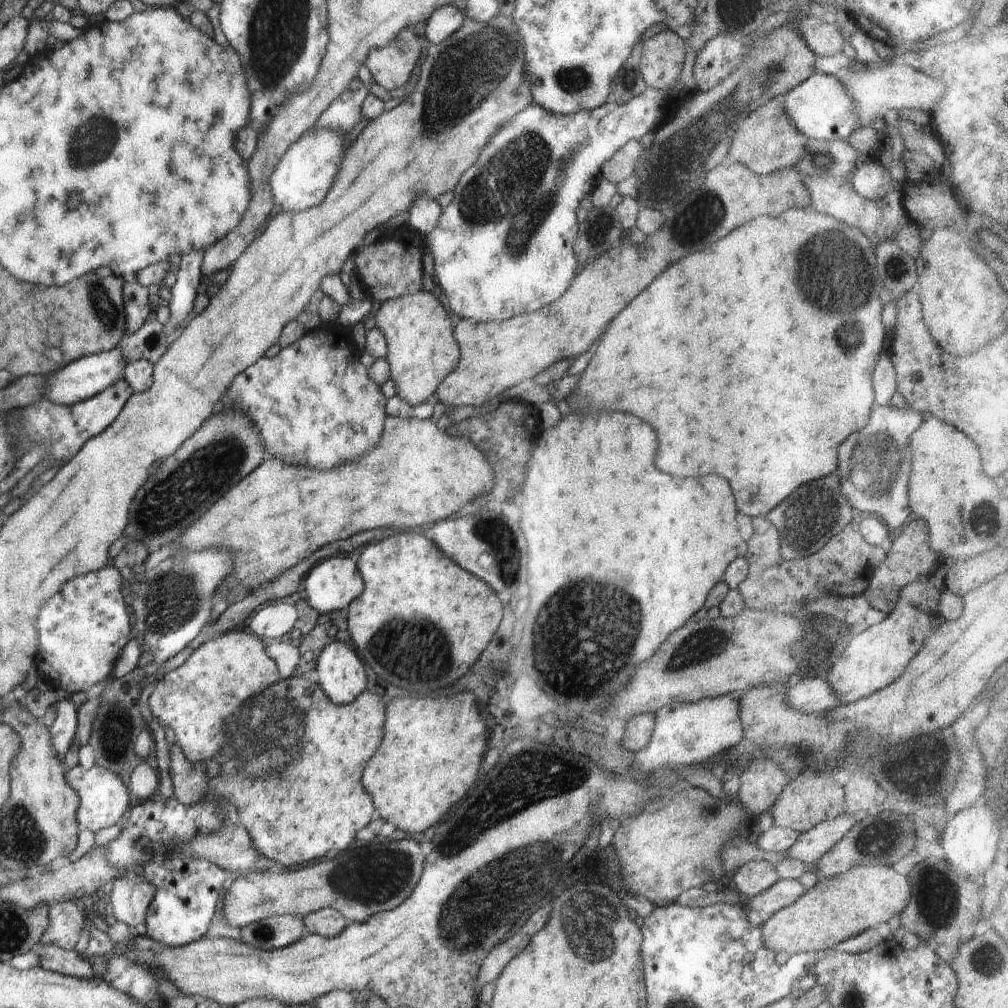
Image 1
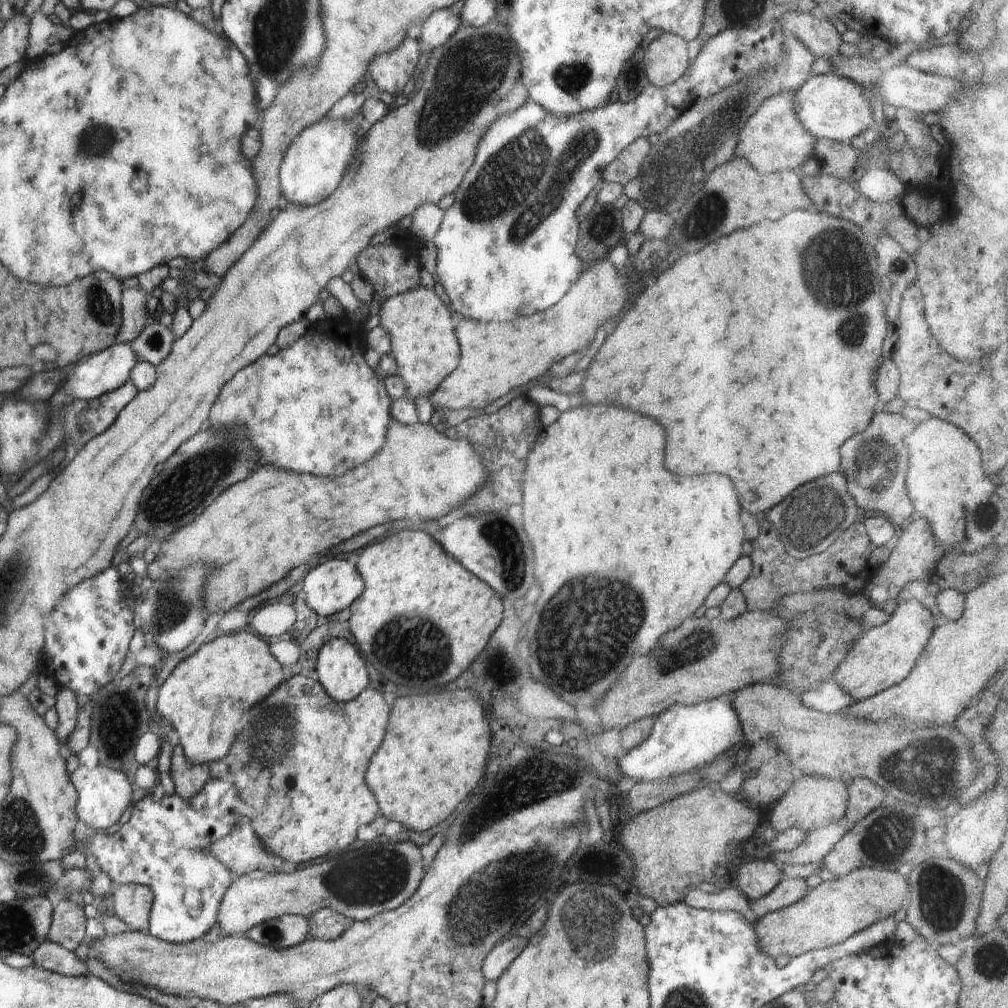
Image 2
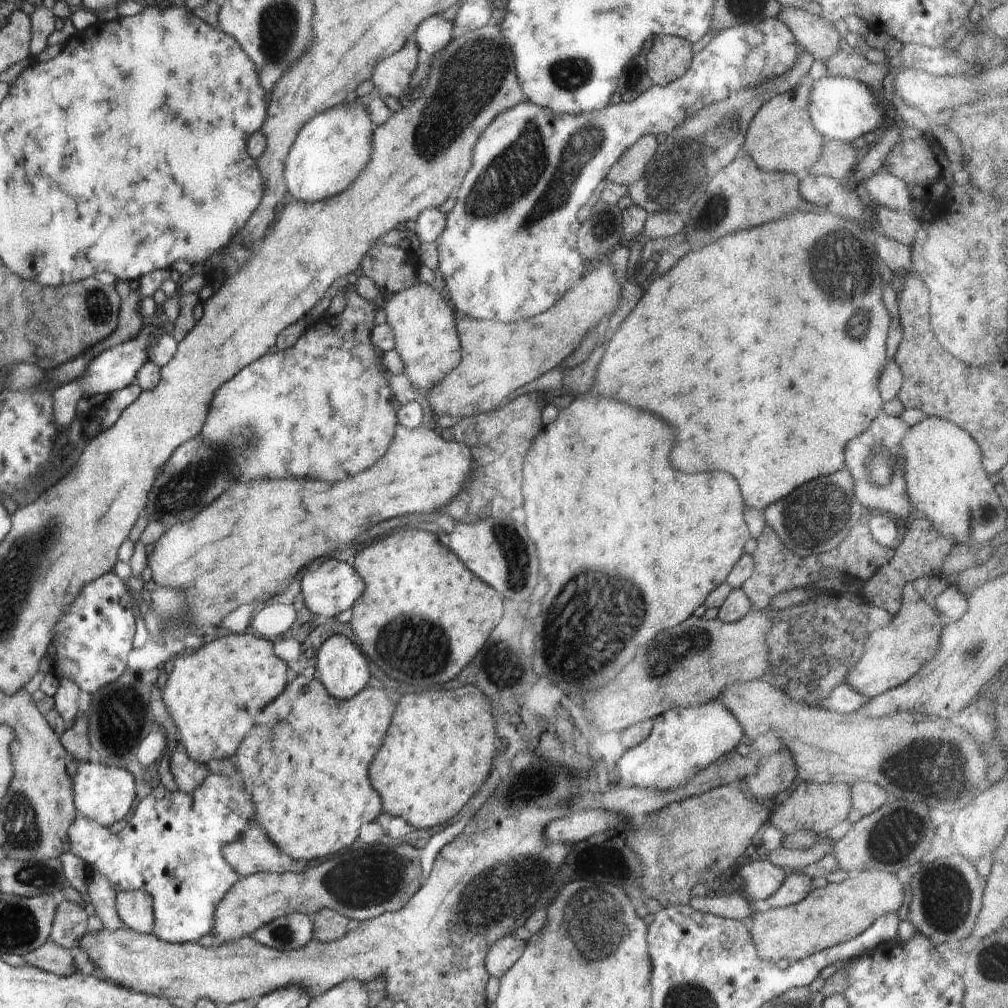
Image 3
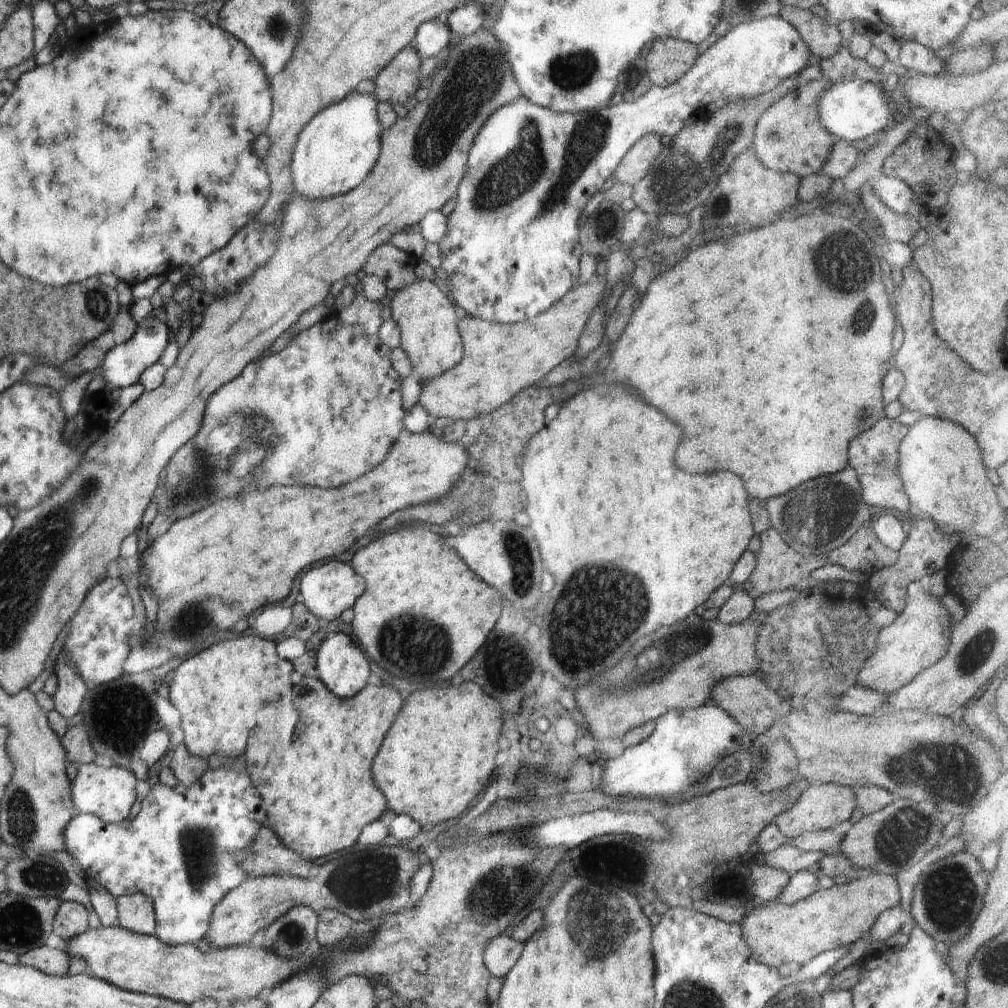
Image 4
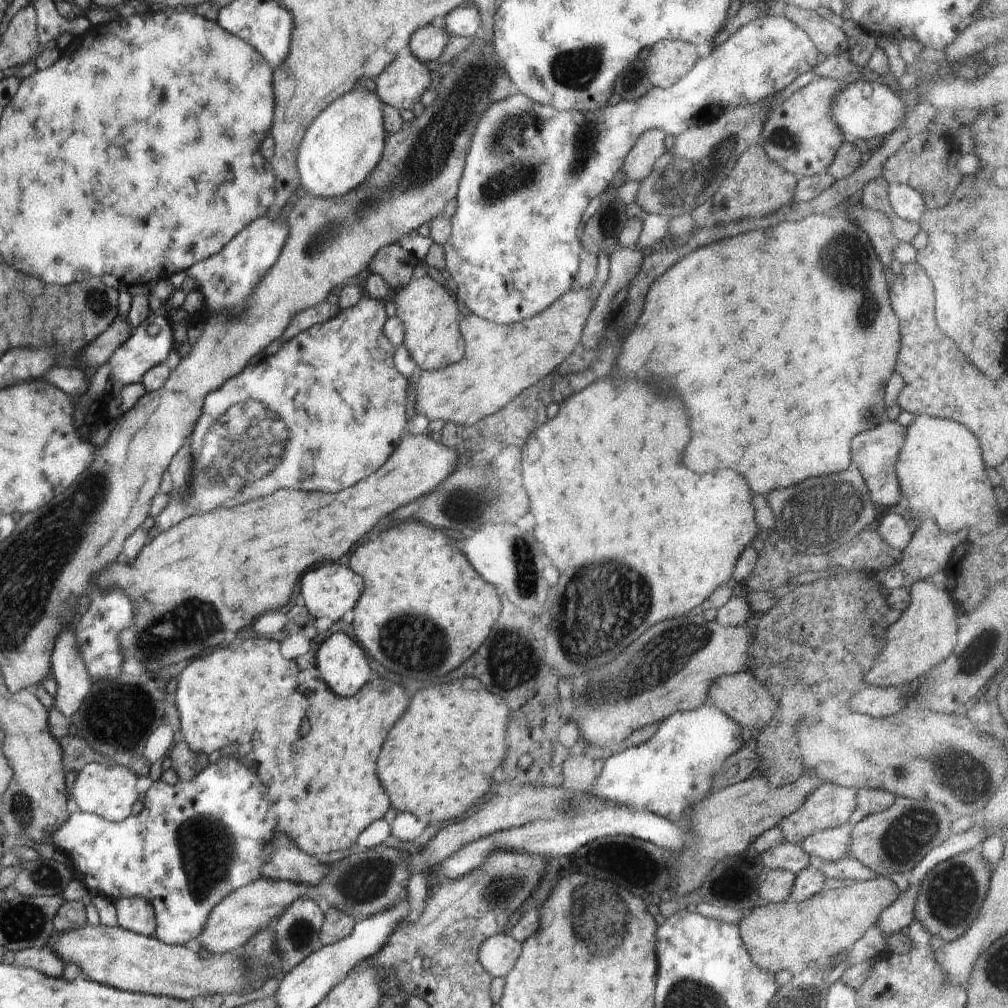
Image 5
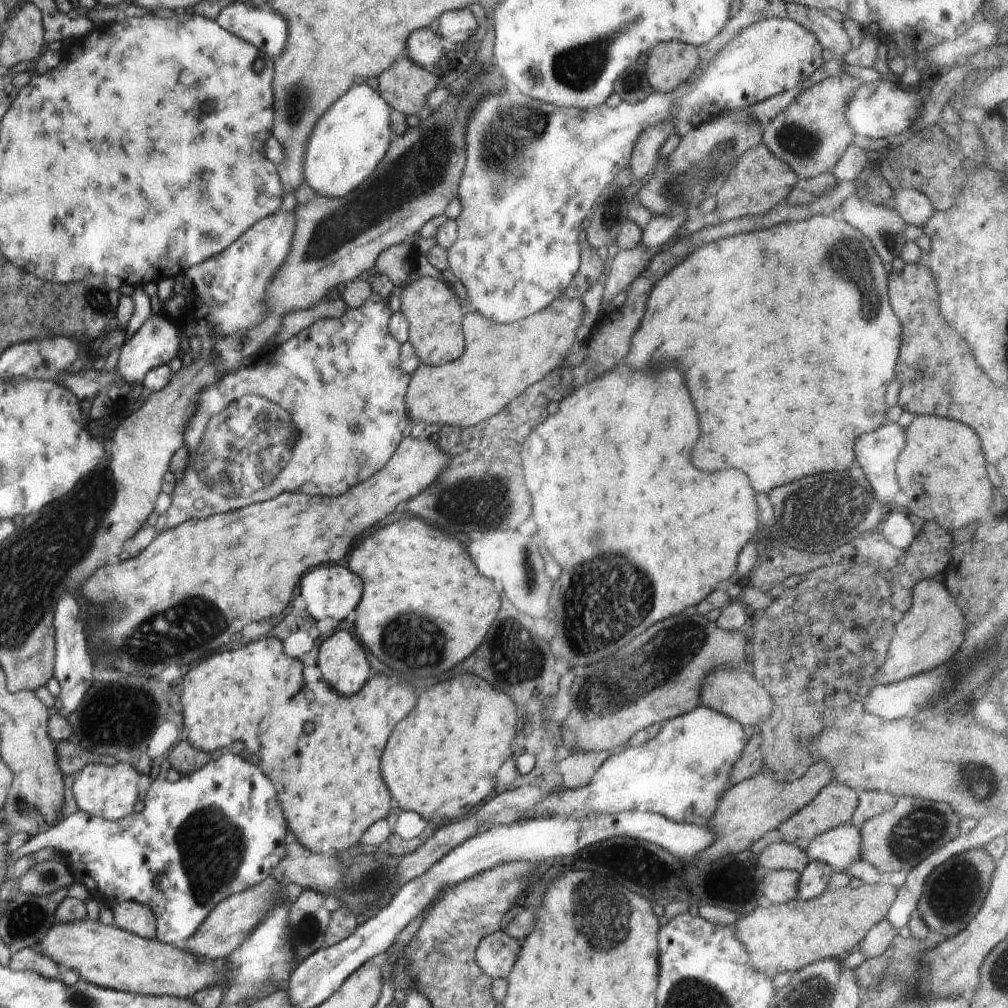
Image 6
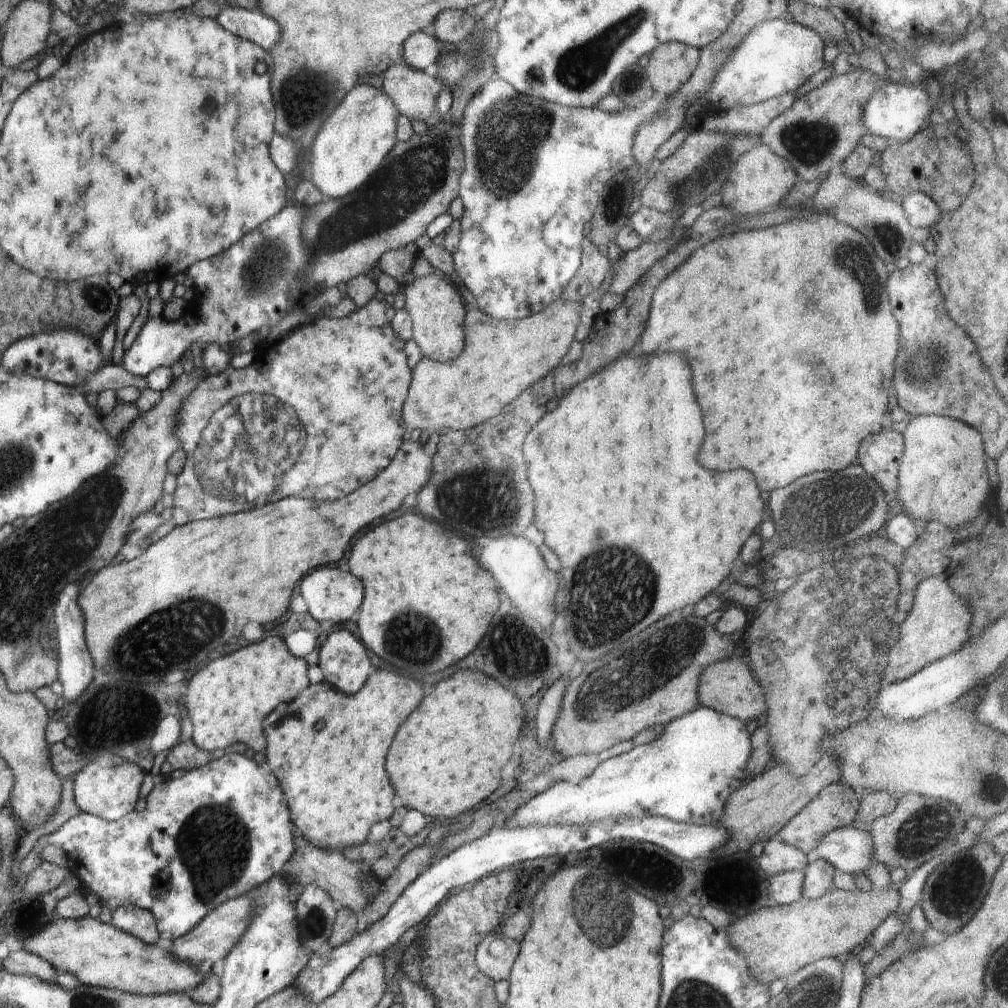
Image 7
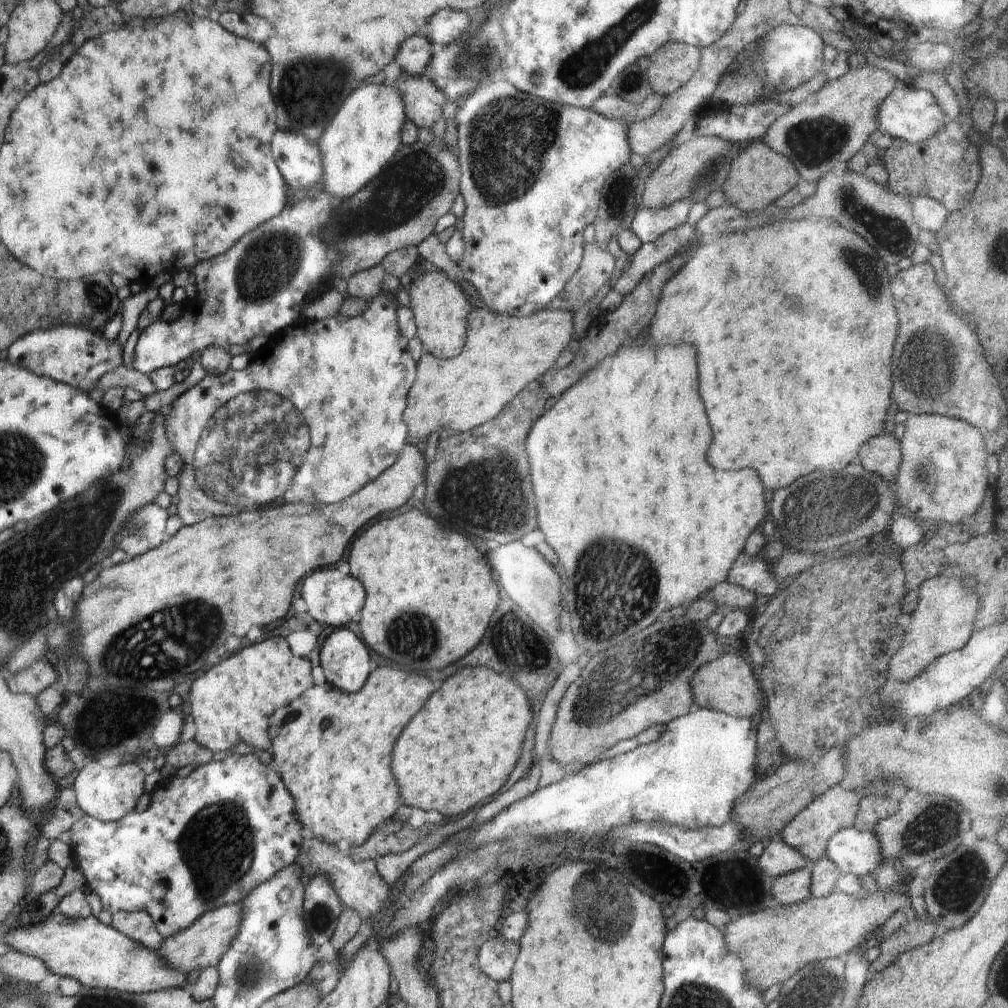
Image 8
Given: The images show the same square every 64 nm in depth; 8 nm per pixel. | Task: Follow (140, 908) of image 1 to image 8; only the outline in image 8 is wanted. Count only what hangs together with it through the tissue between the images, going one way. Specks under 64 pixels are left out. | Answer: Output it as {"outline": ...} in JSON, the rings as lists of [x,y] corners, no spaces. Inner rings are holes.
{"outline":[[[120,911],[111,916],[111,926],[148,949],[158,951],[162,946],[163,937],[147,911]]]}

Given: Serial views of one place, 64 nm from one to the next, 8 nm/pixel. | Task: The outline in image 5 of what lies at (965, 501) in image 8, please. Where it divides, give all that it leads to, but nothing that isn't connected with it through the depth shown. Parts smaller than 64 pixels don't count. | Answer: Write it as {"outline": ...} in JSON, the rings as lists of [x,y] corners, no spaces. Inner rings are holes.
{"outline":[[[916,416],[916,420],[910,424],[910,428],[906,432],[906,440],[900,450],[895,469],[898,483],[902,486],[902,492],[906,494],[910,503],[907,506],[918,511],[921,517],[925,515],[926,519],[934,519],[942,532],[960,533],[958,530],[962,530],[962,528],[968,528],[968,530],[974,528],[982,534],[988,534],[994,528],[998,528],[1000,510],[998,510],[998,502],[996,502],[992,484],[986,476],[978,440],[958,422],[930,418],[930,416]]]}

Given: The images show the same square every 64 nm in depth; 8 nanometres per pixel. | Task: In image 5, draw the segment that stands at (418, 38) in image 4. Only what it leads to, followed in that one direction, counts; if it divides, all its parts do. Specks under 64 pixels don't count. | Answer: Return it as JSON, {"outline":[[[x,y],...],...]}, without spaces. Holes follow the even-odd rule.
{"outline":[[[424,26],[414,32],[411,42],[408,44],[410,51],[420,62],[425,65],[437,60],[447,46],[449,34],[442,26]]]}

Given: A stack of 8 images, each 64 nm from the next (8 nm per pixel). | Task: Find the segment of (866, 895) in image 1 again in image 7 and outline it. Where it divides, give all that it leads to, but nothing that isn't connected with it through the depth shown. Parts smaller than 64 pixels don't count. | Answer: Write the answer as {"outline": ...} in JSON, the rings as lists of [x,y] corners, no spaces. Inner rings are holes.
{"outline":[[[873,886],[870,890],[858,889],[854,892],[844,889],[833,888],[827,894],[818,899],[804,899],[797,902],[760,908],[756,912],[746,914],[740,920],[733,922],[728,928],[731,944],[745,954],[750,973],[763,983],[770,984],[777,977],[788,977],[792,975],[792,966],[796,968],[806,966],[810,960],[810,948],[814,946],[814,952],[820,950],[816,956],[827,958],[839,957],[845,959],[851,955],[856,946],[870,939],[871,934],[888,918],[896,913],[900,904],[900,892],[892,886]]]}

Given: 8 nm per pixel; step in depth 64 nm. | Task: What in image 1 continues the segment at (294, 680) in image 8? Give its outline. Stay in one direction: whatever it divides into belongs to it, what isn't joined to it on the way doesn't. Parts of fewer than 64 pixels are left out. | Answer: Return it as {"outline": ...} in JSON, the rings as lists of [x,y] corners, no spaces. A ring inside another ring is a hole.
{"outline":[[[232,629],[213,635],[196,647],[182,666],[164,674],[160,682],[154,686],[148,698],[148,708],[161,724],[170,726],[174,730],[177,744],[190,762],[208,762],[215,759],[221,753],[226,741],[224,738],[226,724],[230,726],[228,720],[238,716],[240,704],[281,679],[276,662],[264,652],[265,647],[264,640],[246,630]]]}

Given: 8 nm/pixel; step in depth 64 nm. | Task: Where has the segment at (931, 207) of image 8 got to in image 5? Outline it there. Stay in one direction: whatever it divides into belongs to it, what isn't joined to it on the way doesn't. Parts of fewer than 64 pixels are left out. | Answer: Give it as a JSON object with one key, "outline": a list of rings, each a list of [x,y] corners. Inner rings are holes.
{"outline":[[[883,182],[888,183],[886,192],[888,192],[888,200],[896,216],[910,222],[921,224],[924,212],[927,209],[922,195],[909,185]]]}

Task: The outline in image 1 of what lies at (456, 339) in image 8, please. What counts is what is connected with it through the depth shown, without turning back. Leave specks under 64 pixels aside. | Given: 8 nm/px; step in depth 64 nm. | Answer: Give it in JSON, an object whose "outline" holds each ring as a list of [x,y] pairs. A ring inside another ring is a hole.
{"outline":[[[422,289],[385,301],[375,314],[376,327],[386,338],[390,378],[396,386],[398,397],[413,408],[424,401],[433,400],[440,383],[459,364],[461,352],[454,338],[454,320],[446,312],[434,292]]]}

